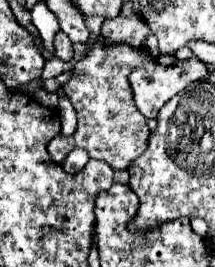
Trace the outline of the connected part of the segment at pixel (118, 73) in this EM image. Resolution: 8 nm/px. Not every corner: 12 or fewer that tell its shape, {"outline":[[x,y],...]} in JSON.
{"outline":[[96,36],[62,88],[72,136],[48,144],[60,164],[82,148],[114,170],[146,150],[146,118],[128,76],[156,58]]}

